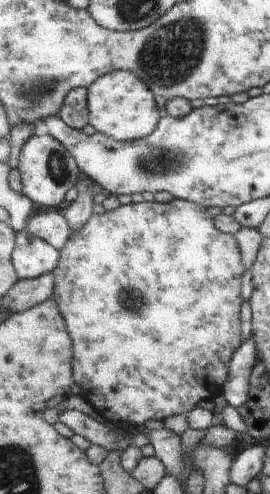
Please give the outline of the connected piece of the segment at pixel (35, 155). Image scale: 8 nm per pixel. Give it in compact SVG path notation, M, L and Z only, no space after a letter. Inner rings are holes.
M50 134L32 135L23 145L18 169L23 182L23 194L42 206L59 206L64 203L68 190L79 183L81 167L77 158L57 138Z

